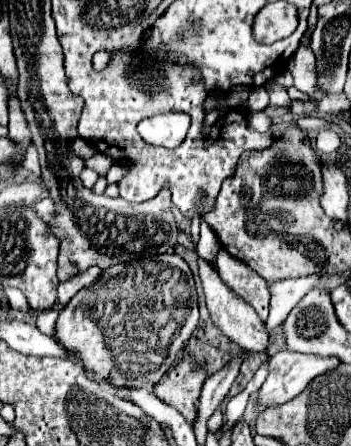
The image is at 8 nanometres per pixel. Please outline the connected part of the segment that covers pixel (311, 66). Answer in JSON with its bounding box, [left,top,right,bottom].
[287,45,323,103]

